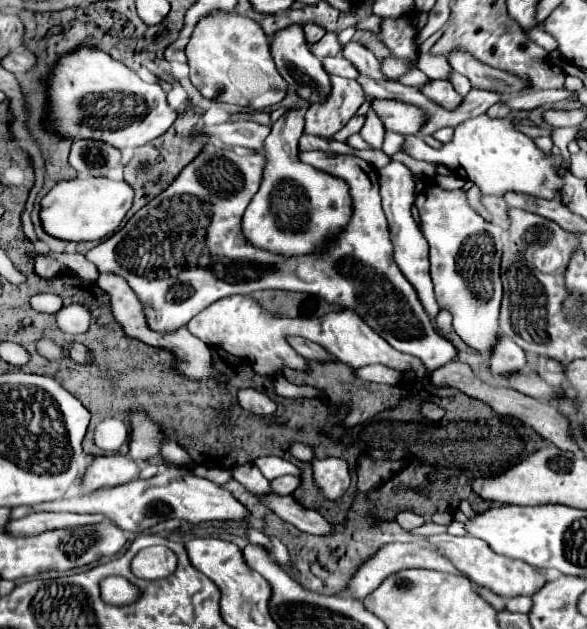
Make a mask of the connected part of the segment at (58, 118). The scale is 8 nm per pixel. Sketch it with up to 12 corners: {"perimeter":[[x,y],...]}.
{"perimeter":[[91,47],[49,77],[49,125],[141,147],[177,113],[159,83]]}

